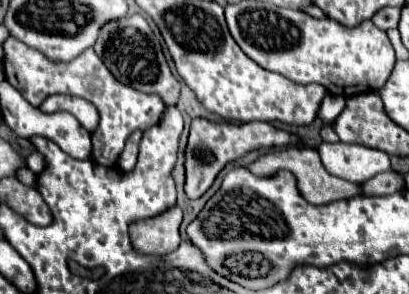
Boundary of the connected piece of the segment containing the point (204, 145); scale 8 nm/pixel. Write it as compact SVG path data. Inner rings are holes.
M194 119L190 125L188 145L186 145L186 153L184 153L184 169L186 169L184 193L190 199L198 199L208 191L208 187L214 183L216 175L224 169L226 163L230 163L258 147L286 147L286 145L300 145L300 137L294 133L276 129L274 125L264 123L264 121L216 123L216 121L208 121L208 119Z

